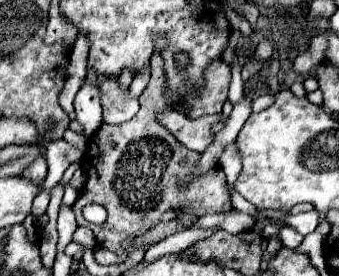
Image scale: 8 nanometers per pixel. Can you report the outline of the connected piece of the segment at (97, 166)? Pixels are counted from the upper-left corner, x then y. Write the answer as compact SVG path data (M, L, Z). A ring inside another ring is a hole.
M153 54L151 80L139 98L141 110L129 122L117 126L101 124L99 132L89 138L87 152L81 160L81 166L85 170L85 186L81 196L71 208L77 216L77 224L91 228L97 244L111 252L119 248L119 242L125 236L141 234L145 232L145 228L155 226L167 208L189 206L183 212L197 216L231 210L231 200L225 190L225 174L219 166L207 172L205 176L197 178L189 190L185 192L179 190L179 182L191 174L191 170L199 160L199 154L179 144L175 136L157 122L157 110L169 110L163 88L165 88L163 58L159 54ZM181 162L185 162L185 166L181 166ZM87 204L101 204L109 212L105 226L85 222L81 210Z

